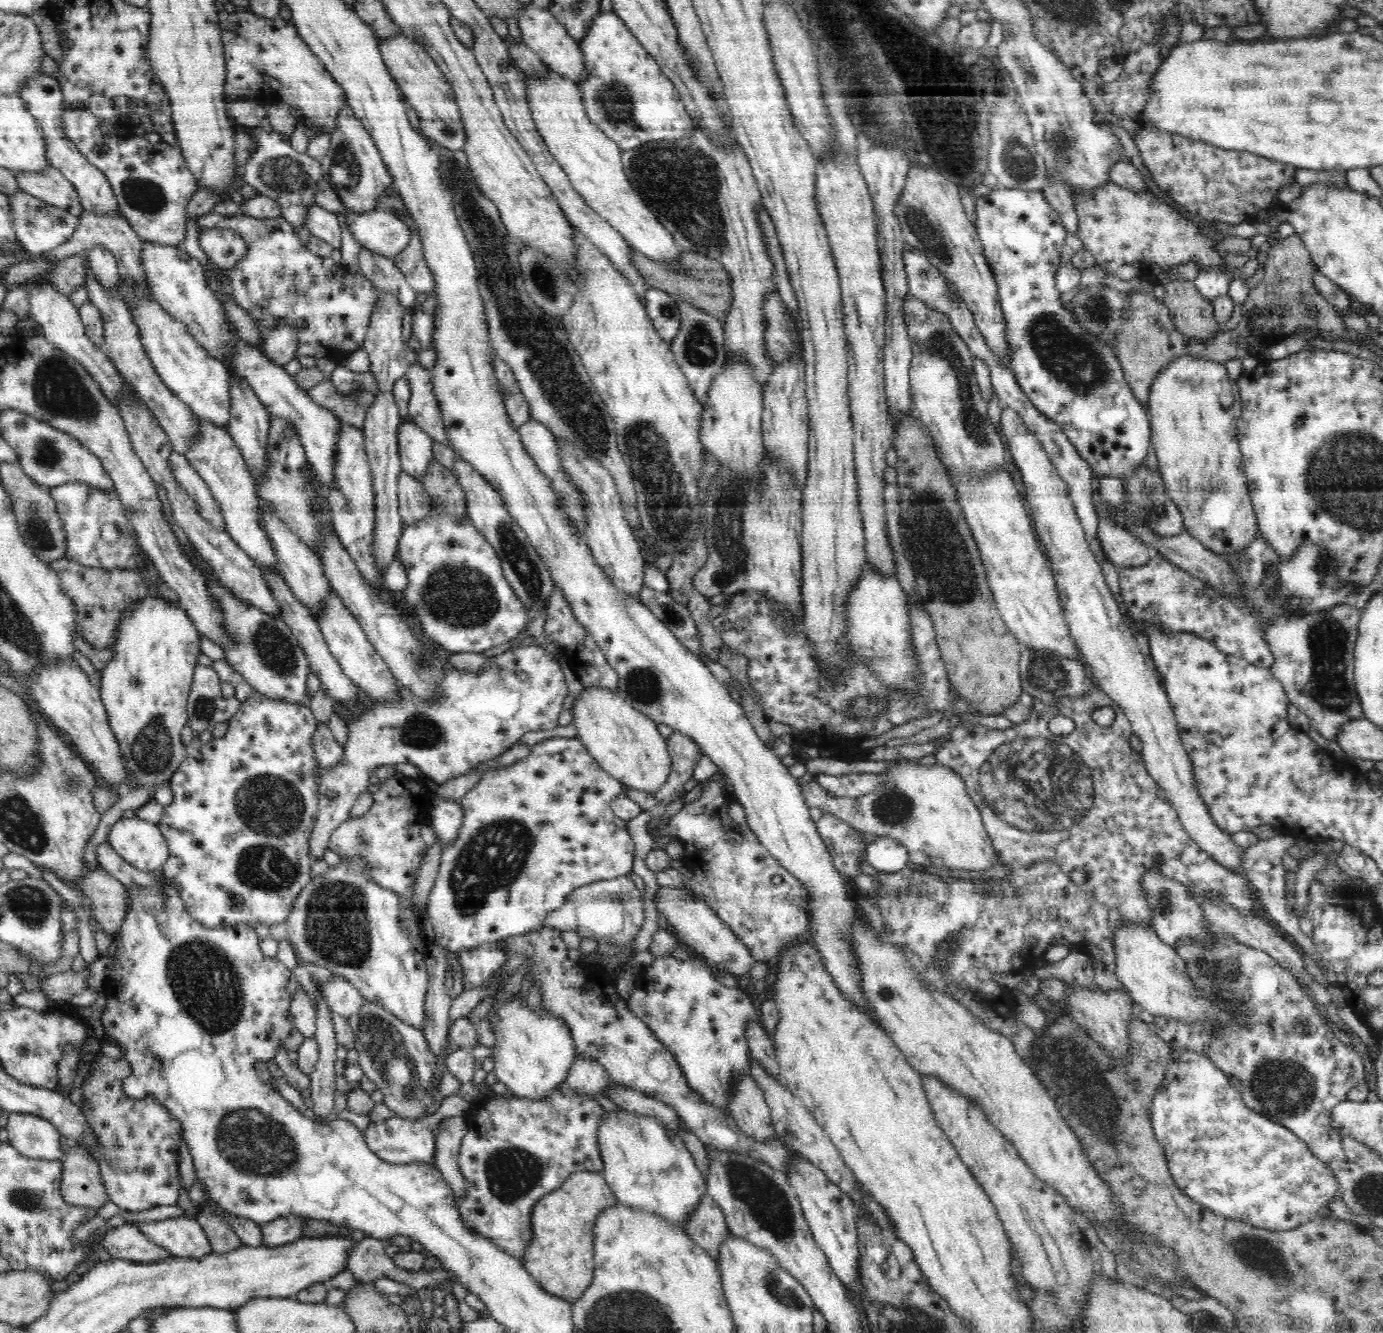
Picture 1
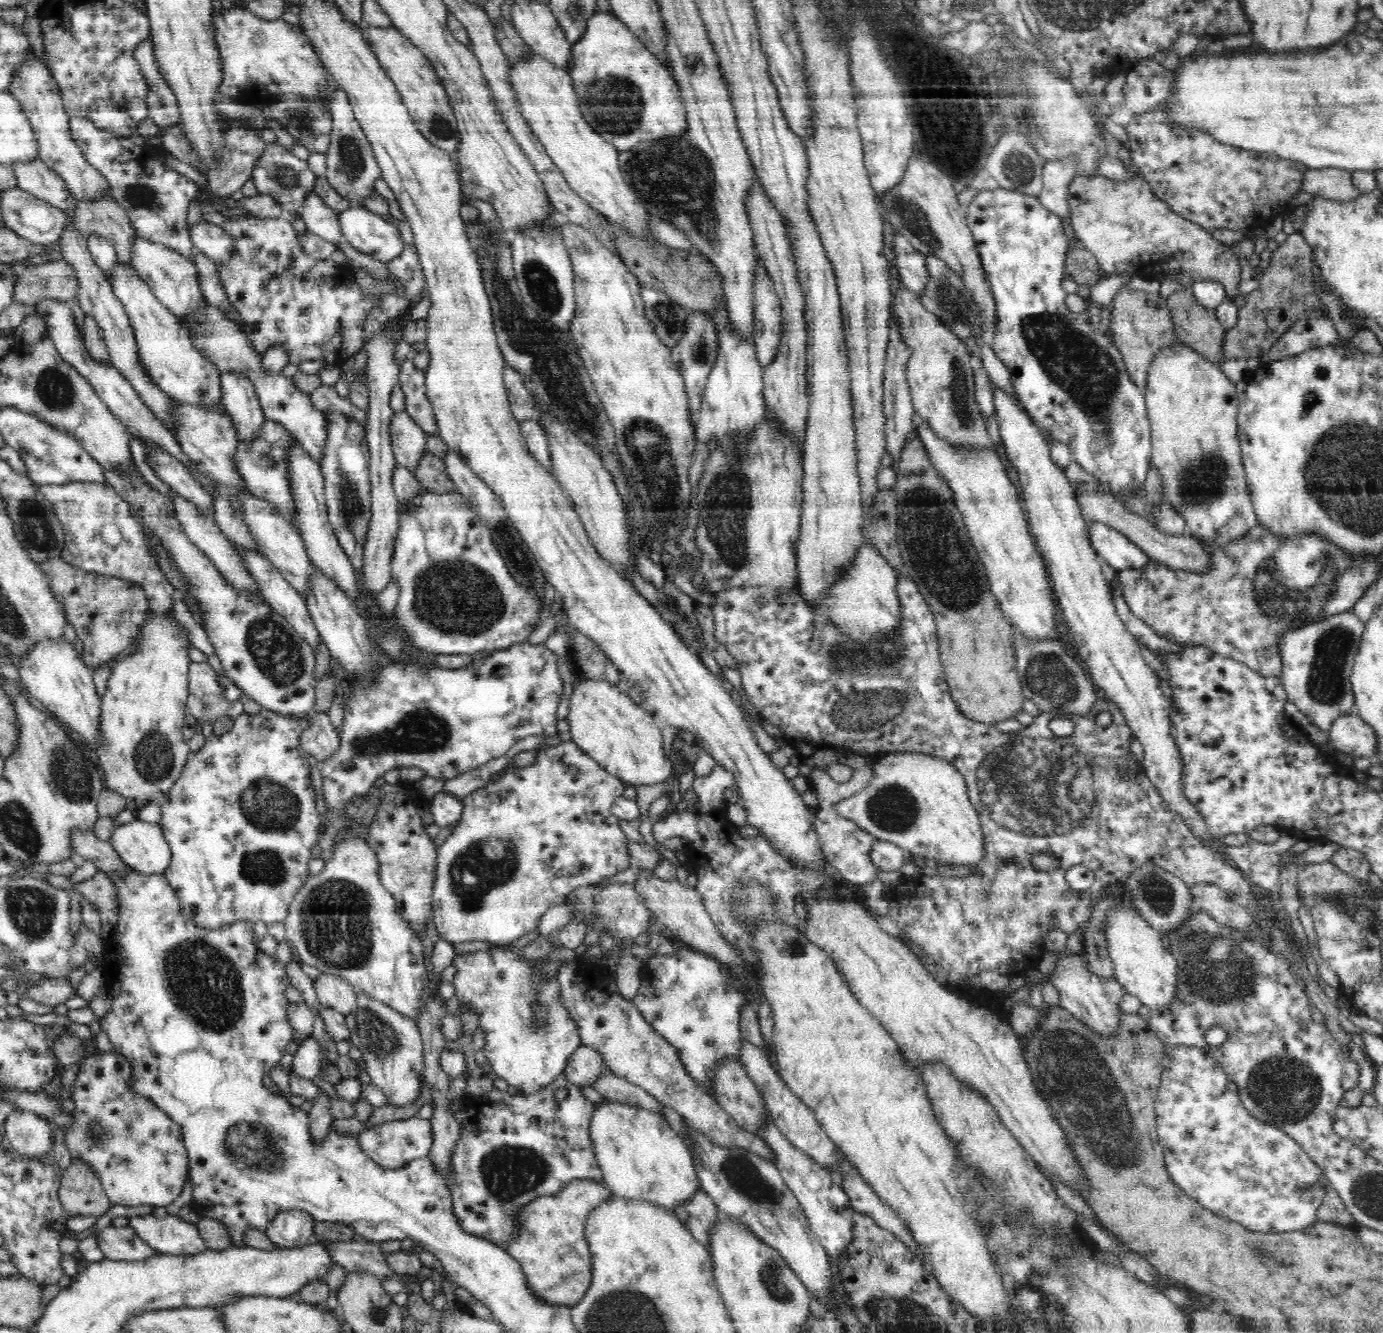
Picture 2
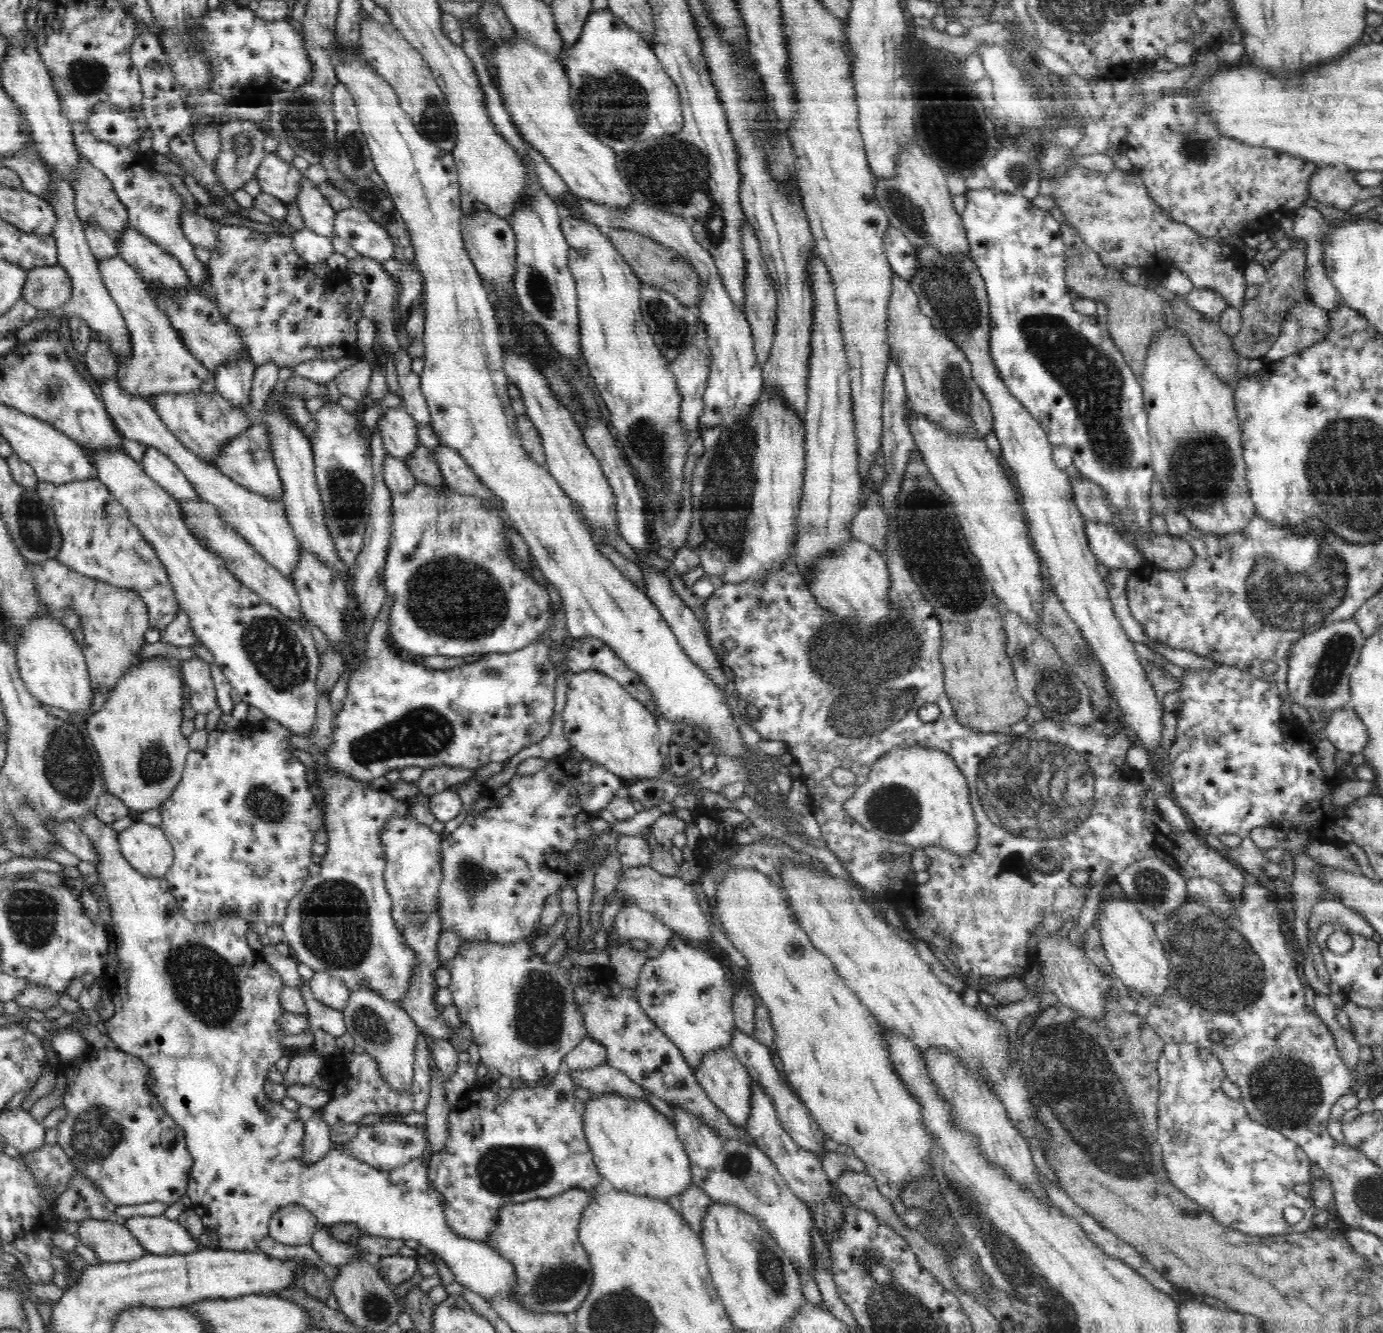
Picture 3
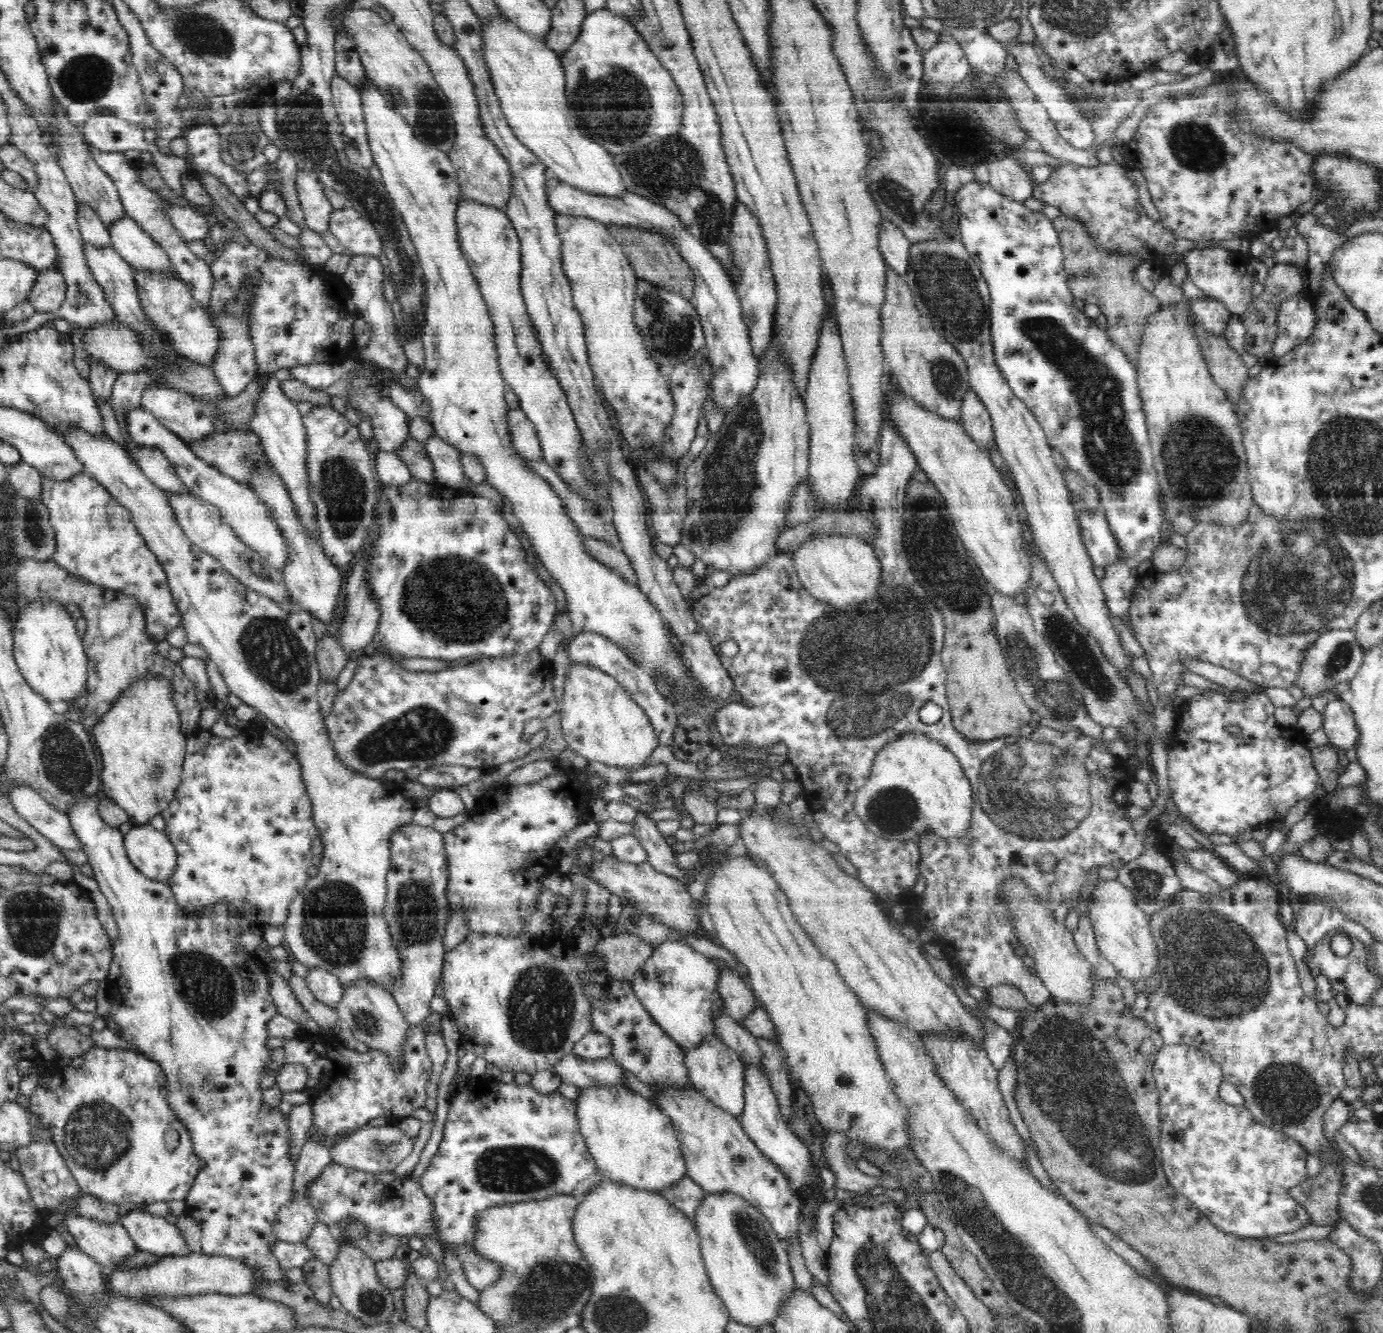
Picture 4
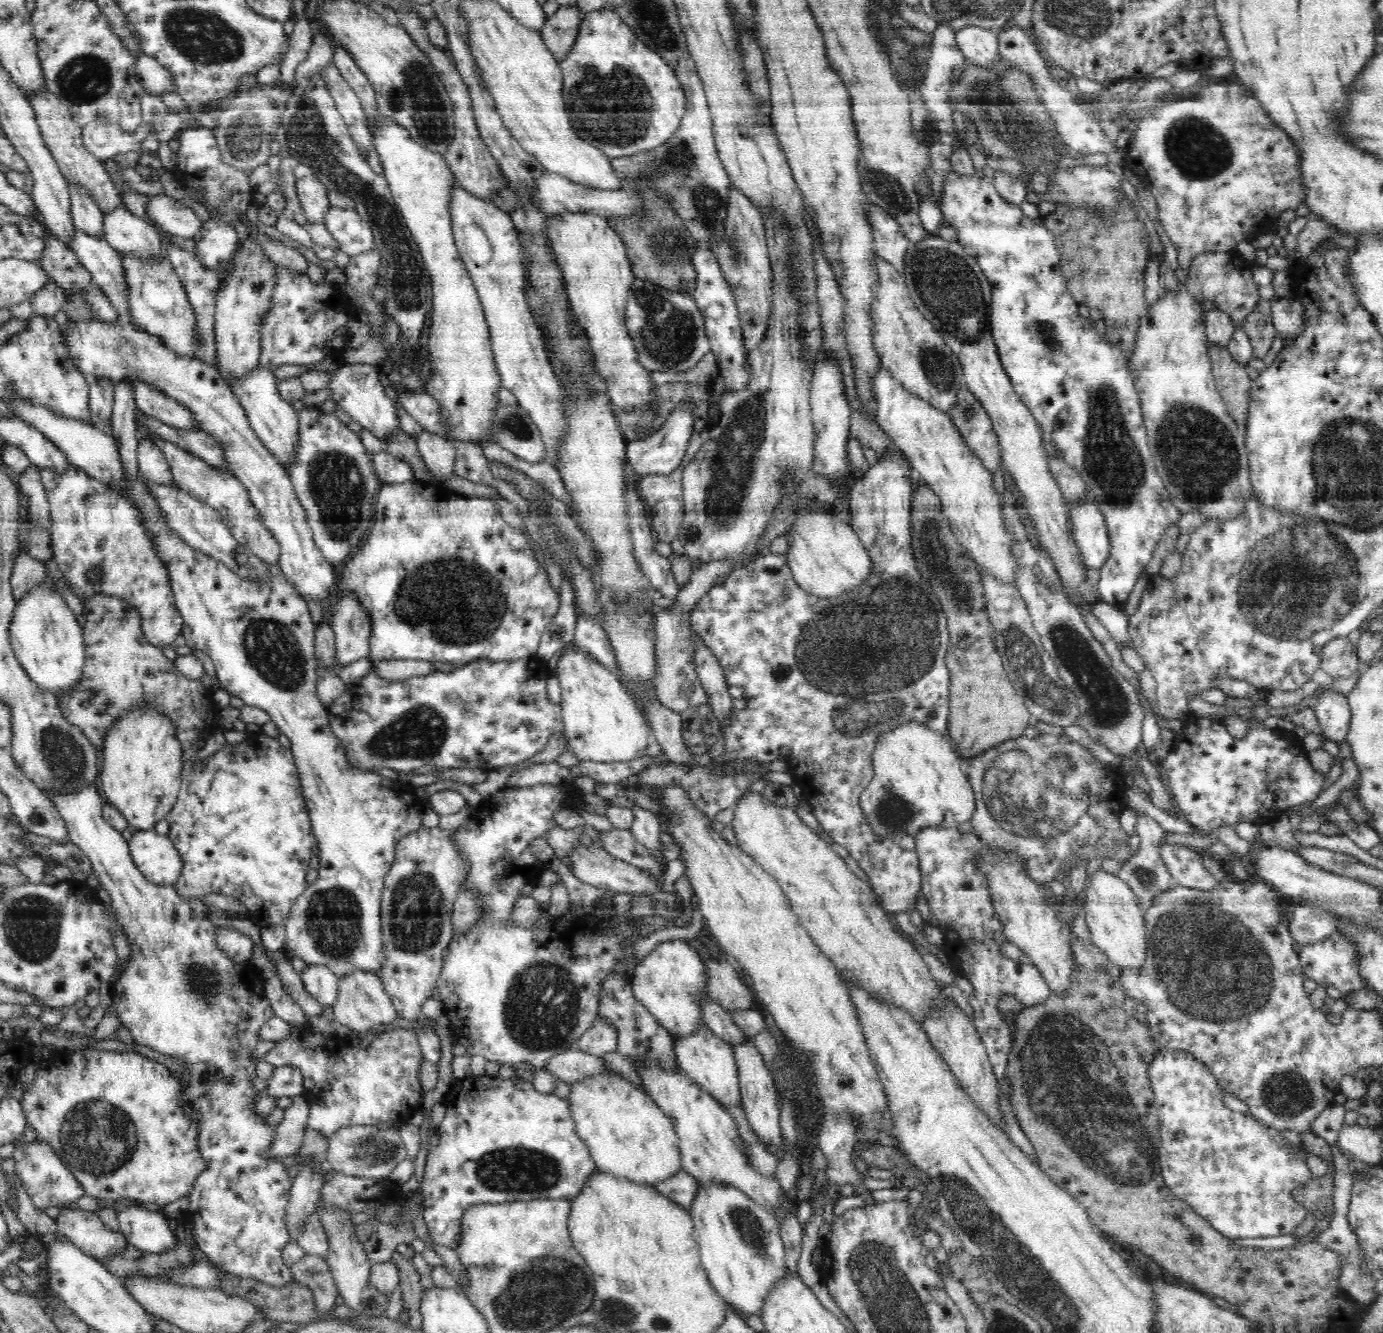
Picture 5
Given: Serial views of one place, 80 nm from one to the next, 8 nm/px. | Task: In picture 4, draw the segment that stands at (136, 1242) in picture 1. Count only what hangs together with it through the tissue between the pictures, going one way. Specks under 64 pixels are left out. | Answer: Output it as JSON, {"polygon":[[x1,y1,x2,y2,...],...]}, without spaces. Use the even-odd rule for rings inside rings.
{"polygon":[[68,1216,68,1218,62,1220,62,1223,67,1226,73,1245,106,1268,116,1266,117,1263,136,1255,138,1248,136,1248,132,1237,130,1237,130,1234,128,1234,120,1221,108,1224,85,1216]]}

